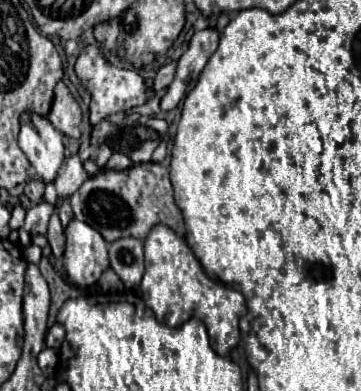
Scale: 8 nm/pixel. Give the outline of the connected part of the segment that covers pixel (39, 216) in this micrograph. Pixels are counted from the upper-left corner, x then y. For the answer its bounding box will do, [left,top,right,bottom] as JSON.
[22,203,54,235]

